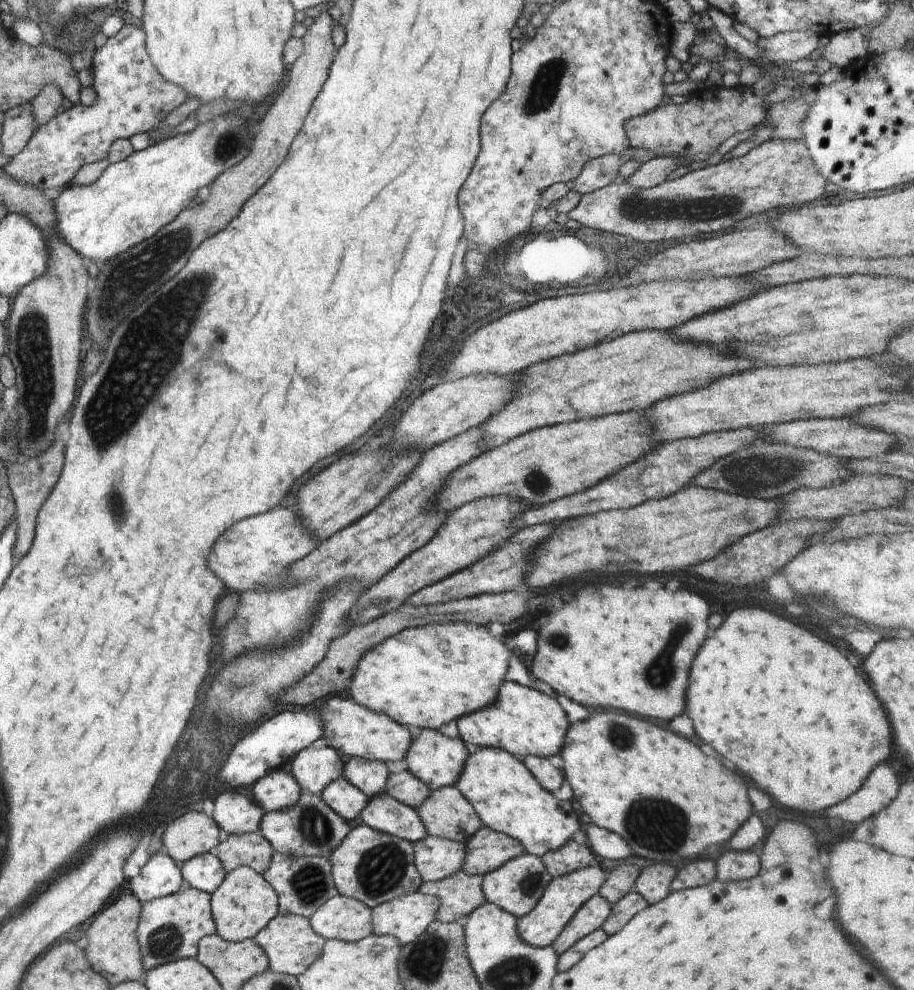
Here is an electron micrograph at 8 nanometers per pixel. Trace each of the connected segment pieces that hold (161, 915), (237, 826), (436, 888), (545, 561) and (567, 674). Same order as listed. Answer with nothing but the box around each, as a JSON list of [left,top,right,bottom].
[[136,881,216,972],[212,792,265,835],[419,869,486,923],[524,486,782,588],[532,584,711,722]]

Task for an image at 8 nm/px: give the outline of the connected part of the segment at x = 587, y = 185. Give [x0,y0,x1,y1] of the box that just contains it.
[571,154,623,195]

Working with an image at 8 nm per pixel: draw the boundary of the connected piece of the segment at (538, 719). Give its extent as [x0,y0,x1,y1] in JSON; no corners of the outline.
[457,680,570,758]

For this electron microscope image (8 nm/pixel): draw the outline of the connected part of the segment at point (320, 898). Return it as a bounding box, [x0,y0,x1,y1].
[262,852,339,919]

